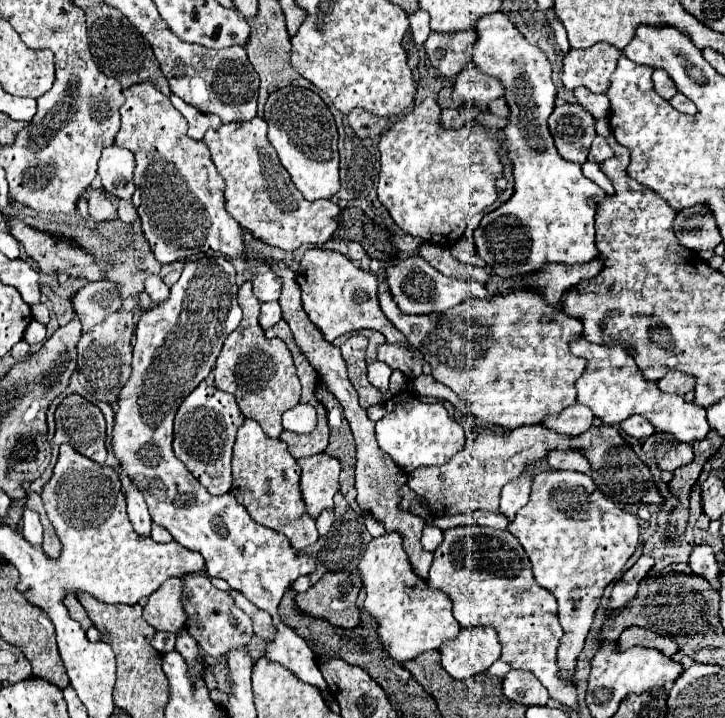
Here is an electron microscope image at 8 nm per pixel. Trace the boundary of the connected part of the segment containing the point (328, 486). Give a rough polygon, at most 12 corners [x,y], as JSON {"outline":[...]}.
{"outline":[[326,452],[298,460],[312,518],[334,508],[340,462]]}

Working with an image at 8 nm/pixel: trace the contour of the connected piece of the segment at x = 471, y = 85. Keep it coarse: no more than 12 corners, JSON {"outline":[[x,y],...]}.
{"outline":[[470,62],[456,80],[454,100],[488,104],[502,82]]}

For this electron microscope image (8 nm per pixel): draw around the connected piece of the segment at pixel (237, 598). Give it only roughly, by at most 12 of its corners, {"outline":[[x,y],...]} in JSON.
{"outline":[[240,592],[232,600],[252,618],[254,634],[270,642],[276,636],[272,616]]}

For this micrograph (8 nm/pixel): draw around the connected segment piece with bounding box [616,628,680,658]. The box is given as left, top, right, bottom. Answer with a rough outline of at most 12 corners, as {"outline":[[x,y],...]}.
{"outline":[[626,628],[618,650],[644,646],[672,658],[680,652],[674,640],[644,628]]}

